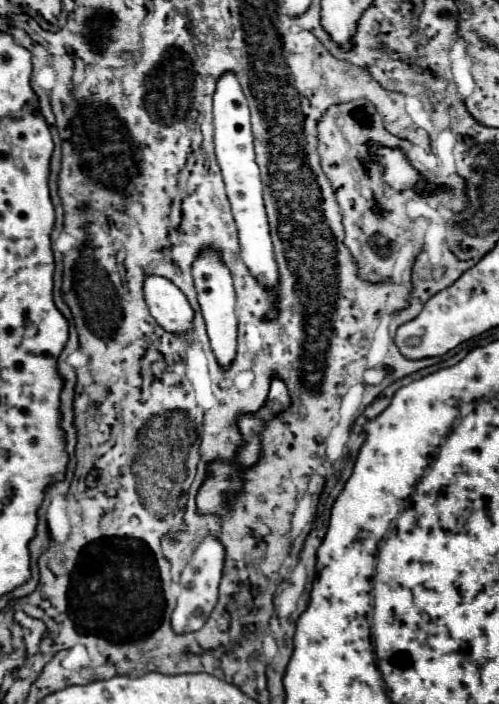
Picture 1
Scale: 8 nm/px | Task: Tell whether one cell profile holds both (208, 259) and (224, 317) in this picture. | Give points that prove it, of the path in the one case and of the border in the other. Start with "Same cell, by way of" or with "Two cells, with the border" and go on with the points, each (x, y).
Same cell, by way of (217, 278)

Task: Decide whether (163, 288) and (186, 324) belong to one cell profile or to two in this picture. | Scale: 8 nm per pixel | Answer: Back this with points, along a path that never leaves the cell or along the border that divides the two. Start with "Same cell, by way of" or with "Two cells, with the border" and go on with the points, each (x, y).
Same cell, by way of (176, 305)

